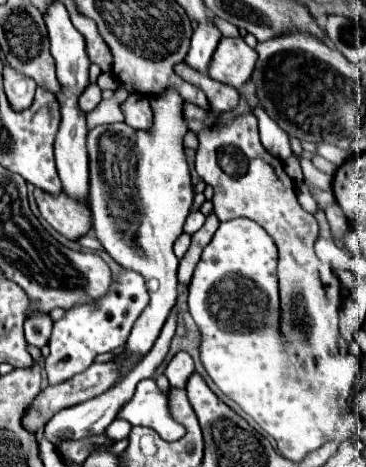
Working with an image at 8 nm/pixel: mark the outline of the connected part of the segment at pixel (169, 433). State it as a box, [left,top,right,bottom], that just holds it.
[118,377,184,441]

